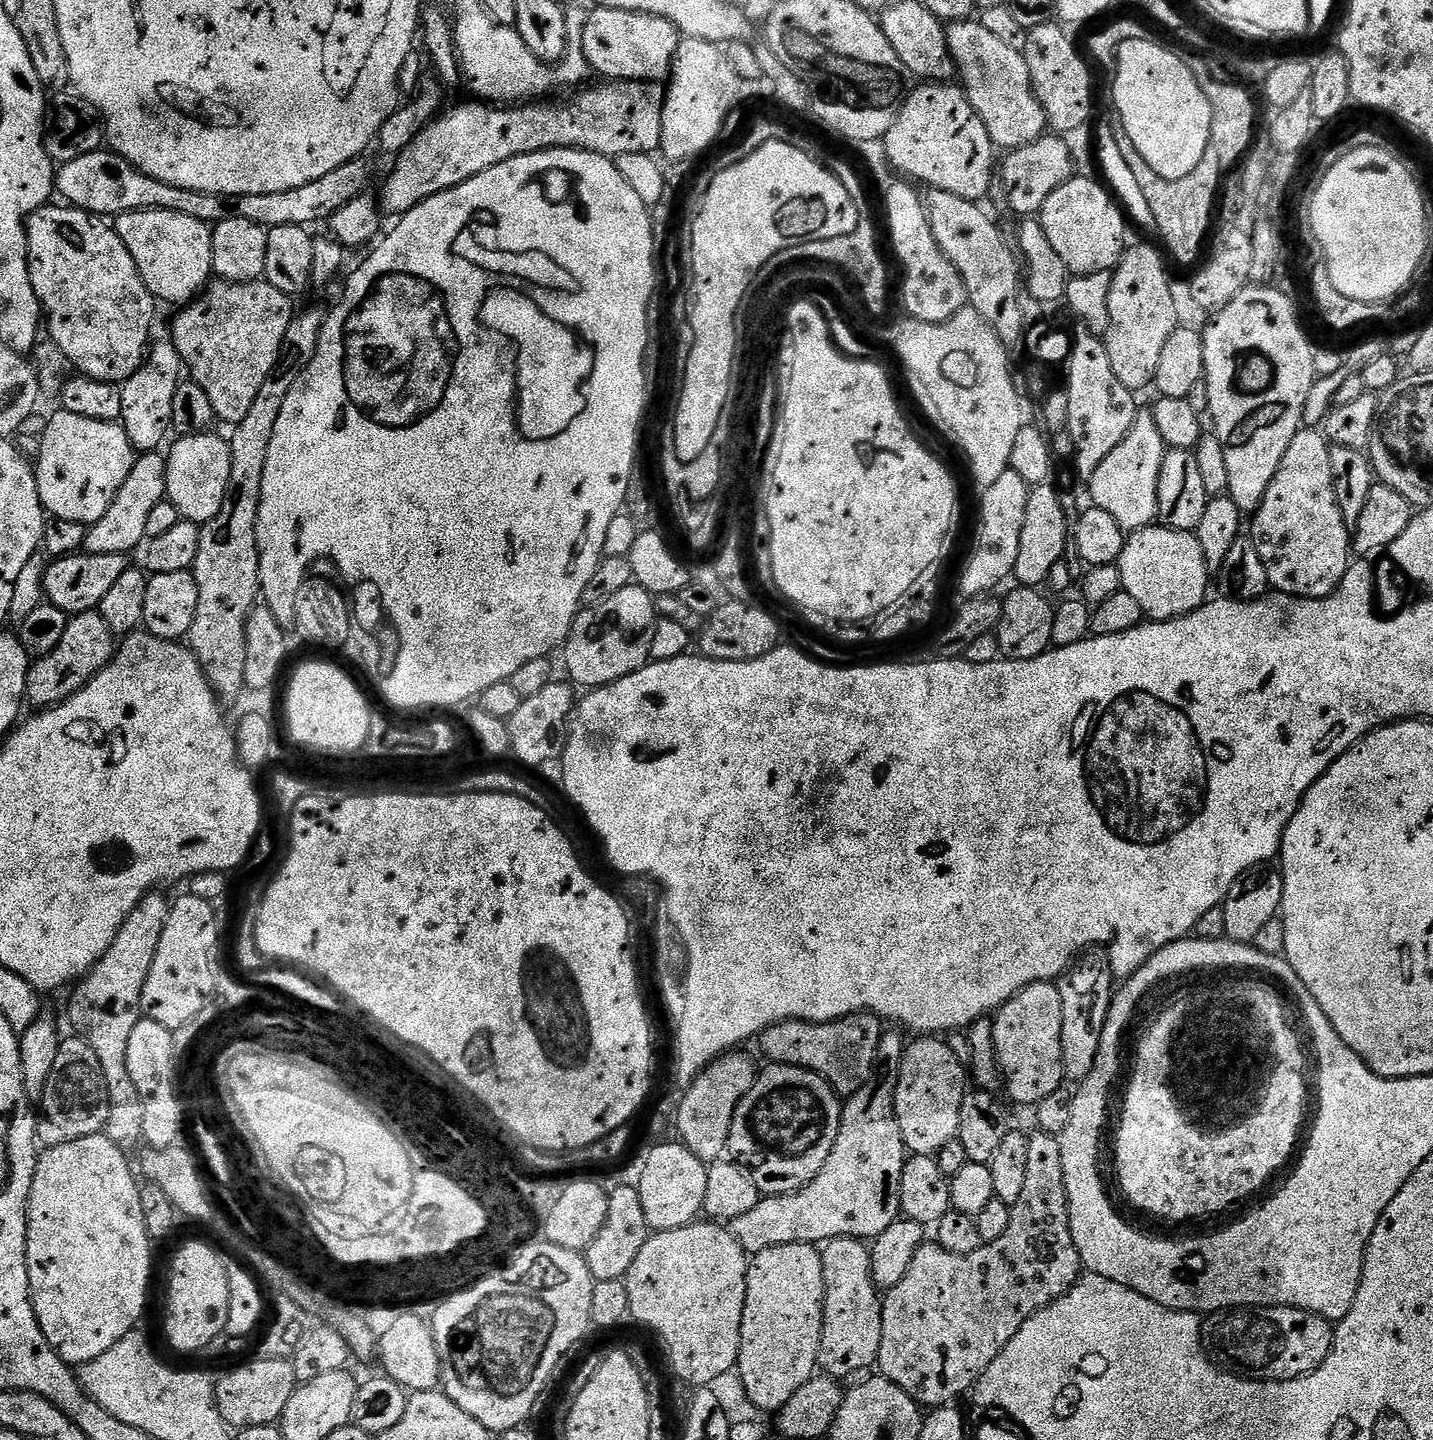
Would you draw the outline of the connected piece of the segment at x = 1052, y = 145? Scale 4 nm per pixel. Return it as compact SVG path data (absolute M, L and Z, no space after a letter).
M1045 134L1039 140L1030 142L1021 148L1013 148L1007 153L1008 156L1004 160L1004 165L998 168L998 184L1004 187L1004 200L1008 203L1008 208L1012 212L1017 212L1017 217L1032 218L1039 213L1040 208L1046 202L1046 198L1050 198L1050 194L1054 194L1054 190L1058 190L1058 186L1062 186L1068 180L1073 179L1072 172L1072 148L1067 144L1067 139L1061 138L1056 134Z

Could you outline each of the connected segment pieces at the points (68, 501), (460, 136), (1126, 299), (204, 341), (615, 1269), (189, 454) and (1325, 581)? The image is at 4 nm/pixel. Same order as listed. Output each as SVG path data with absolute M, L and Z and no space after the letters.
M56 410L44 428L44 437L40 440L40 457L35 457L34 460L38 494L45 513L52 518L66 518L70 522L82 522L86 526L98 523L102 514L110 510L118 490L122 490L122 482L130 478L130 470L137 455L123 424L98 422L94 418L82 418L82 414Z
M608 80L600 82L597 88L584 86L573 100L560 100L557 104L548 102L521 102L515 106L493 106L488 102L472 102L476 104L460 104L457 108L449 107L447 111L426 125L395 157L396 169L384 180L384 189L378 192L378 204L392 218L399 218L414 206L418 206L426 198L434 194L442 194L478 174L482 170L490 170L490 166L498 166L498 162L506 162L515 156L525 156L535 152L545 152L551 148L581 148L584 152L597 152L599 156L619 158L621 156L653 155L659 149L660 109L665 106L667 89L660 88L656 92L656 105L651 108L644 104L652 96L647 83L642 80Z
M1148 244L1129 247L1112 272L1108 303L1110 322L1102 339L1118 382L1133 390L1144 388L1147 384L1149 387L1155 381L1158 357L1170 339L1170 334L1174 334L1181 323L1176 313L1176 300L1172 297L1172 284L1164 269L1165 257L1161 256Z
M263 278L245 284L231 284L229 280L217 279L209 283L191 304L185 304L177 311L180 313L172 324L170 342L186 365L187 375L202 386L202 390L206 390L206 398L210 398L210 406L214 406L217 421L225 420L228 426L238 425L242 418L246 418L250 406L254 406L254 398L258 398L262 382L272 376L280 363L282 342L294 315L292 304L293 297L282 294L282 290Z
M620 1184L609 1191L609 1209L606 1212L605 1224L598 1230L597 1237L590 1242L583 1258L590 1266L592 1279L597 1282L614 1282L627 1277L630 1266L634 1266L634 1258L638 1258L638 1250L646 1246L650 1229L646 1222L646 1214L642 1211L642 1198L639 1187Z
M211 431L200 432L196 436L181 436L175 442L172 453L167 453L166 498L180 511L181 517L201 526L208 523L222 510L226 490L230 482L230 458L232 449L229 441L220 436L212 436Z
M1305 427L1297 432L1294 442L1290 442L1290 450L1286 450L1286 458L1282 458L1282 466L1278 466L1278 474L1274 474L1274 482L1270 482L1270 486L1251 520L1250 539L1254 542L1254 550L1258 550L1258 558L1262 558L1262 566L1266 566L1269 585L1275 591L1285 592L1291 596L1302 596L1306 600L1322 600L1339 586L1350 567L1350 559L1348 560L1348 556L1350 557L1350 530L1344 524L1342 510L1338 510L1334 498L1334 477L1330 470L1330 445L1325 440L1323 431L1317 430L1315 427Z

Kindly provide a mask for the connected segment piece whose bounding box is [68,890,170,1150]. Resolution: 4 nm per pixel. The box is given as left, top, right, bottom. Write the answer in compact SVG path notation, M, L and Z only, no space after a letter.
M153 890L138 902L138 906L126 918L122 930L118 930L118 938L106 950L106 954L90 969L71 989L72 997L68 1000L68 1016L76 1027L75 1035L85 1040L94 1050L98 1062L102 1066L102 1078L106 1078L106 1094L108 1095L108 1117L104 1123L103 1135L114 1142L114 1146L131 1150L139 1149L144 1139L142 1122L146 1122L146 1113L142 1107L142 1094L138 1094L138 1086L134 1086L134 1078L130 1078L130 1070L126 1066L126 1050L130 1047L130 1033L142 1019L140 1003L142 1002L142 986L146 986L146 978L150 974L150 966L154 966L154 954L158 950L158 938L162 938L162 930L166 926L169 897L159 896L159 891Z

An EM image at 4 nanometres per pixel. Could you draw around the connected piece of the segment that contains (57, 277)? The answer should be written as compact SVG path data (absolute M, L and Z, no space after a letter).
M45 206L33 212L26 221L28 229L28 269L34 294L40 299L46 317L46 332L66 354L68 364L81 376L107 384L123 385L138 371L150 347L148 335L156 316L158 301L142 282L130 250L118 238L115 227L101 217L80 208Z

